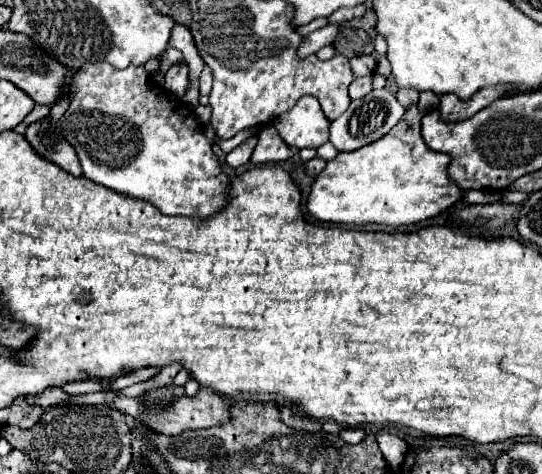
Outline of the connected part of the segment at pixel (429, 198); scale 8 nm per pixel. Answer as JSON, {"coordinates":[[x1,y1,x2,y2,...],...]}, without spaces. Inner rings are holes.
{"coordinates":[[411,106,387,136,355,152,339,152,327,162,309,190,307,212,319,222,337,224,383,224,391,228,417,224,461,200,463,190,447,176,449,160,447,154,427,148,421,138,421,114,417,106]]}

